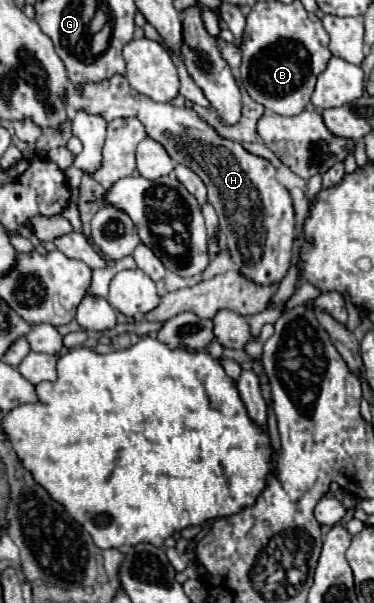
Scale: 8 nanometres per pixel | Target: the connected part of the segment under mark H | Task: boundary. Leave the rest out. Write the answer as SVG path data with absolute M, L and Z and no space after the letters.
M124 75L86 85L82 93L70 87L66 103L72 109L100 113L106 121L116 117L138 117L148 137L158 141L172 161L190 167L208 187L208 203L220 217L220 233L240 275L258 285L278 285L290 269L294 243L294 207L286 187L276 179L276 169L268 159L248 153L238 141L224 139L194 109L156 103L136 93Z

